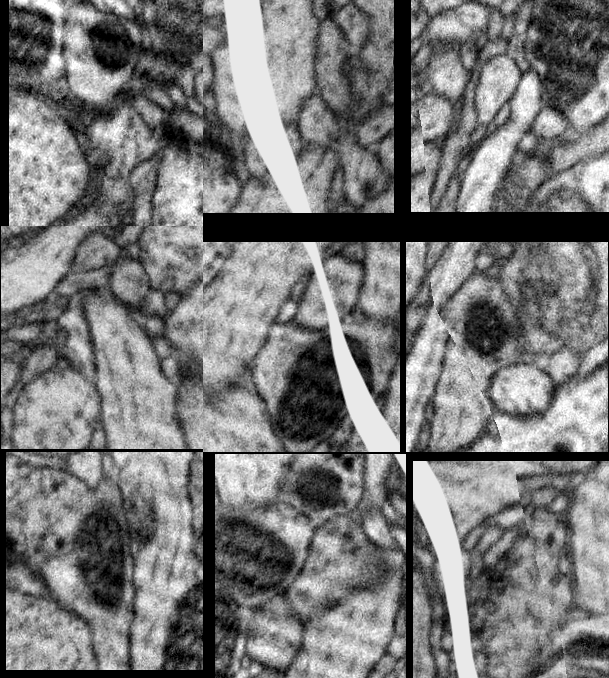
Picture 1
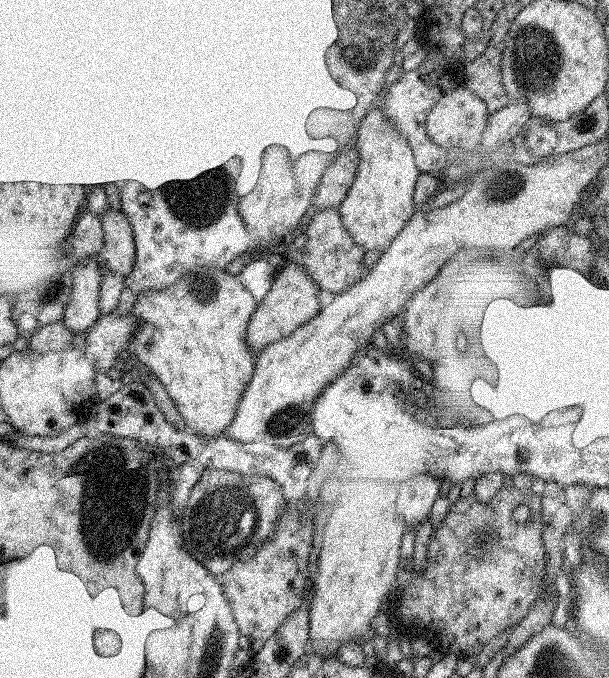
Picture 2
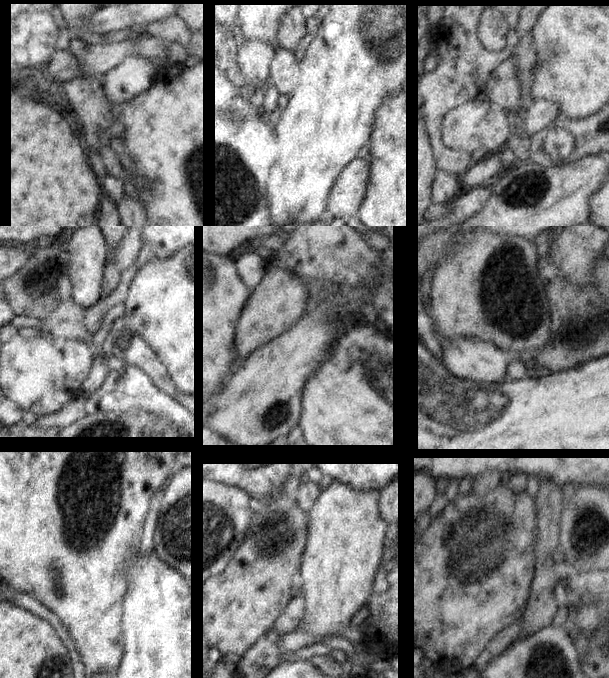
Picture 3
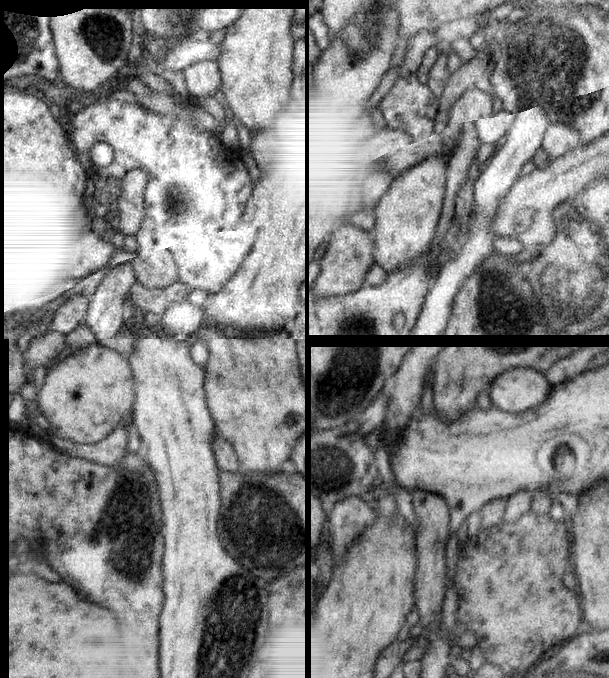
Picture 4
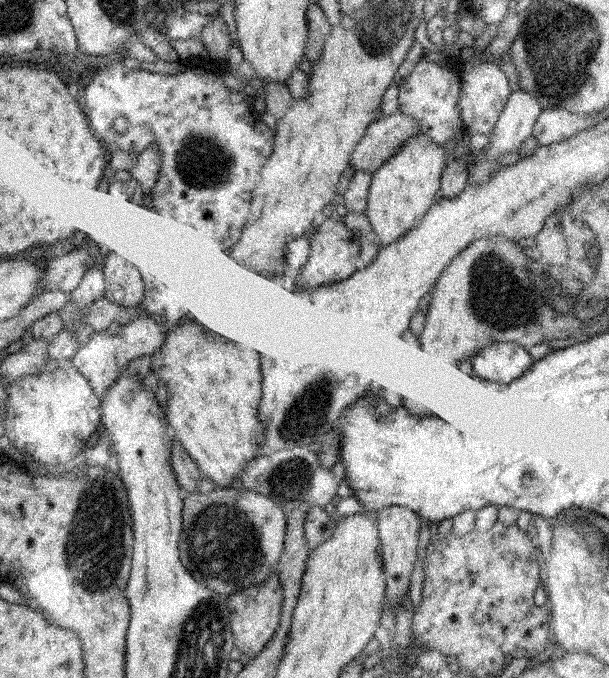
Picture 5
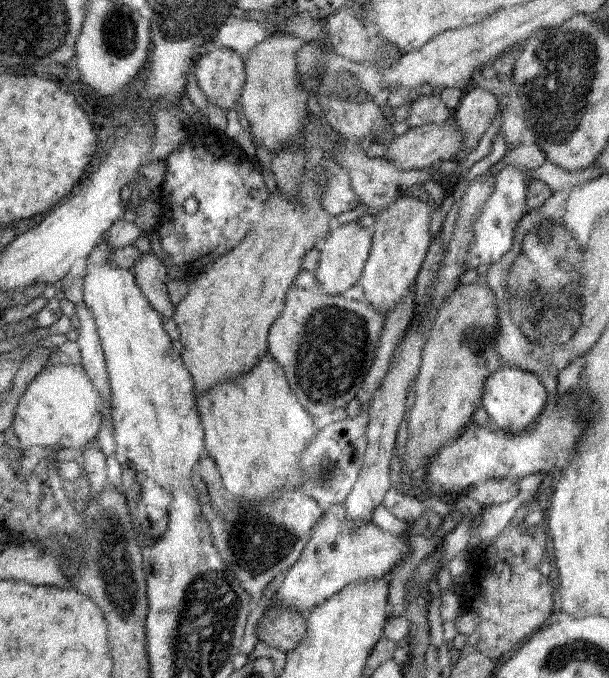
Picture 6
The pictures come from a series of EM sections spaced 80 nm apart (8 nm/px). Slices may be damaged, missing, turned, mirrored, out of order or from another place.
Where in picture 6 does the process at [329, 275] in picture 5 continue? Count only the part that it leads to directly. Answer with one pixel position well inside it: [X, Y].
[342, 257]

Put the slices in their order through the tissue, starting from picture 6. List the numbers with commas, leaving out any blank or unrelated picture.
6, 1, 4, 5, 2, 3

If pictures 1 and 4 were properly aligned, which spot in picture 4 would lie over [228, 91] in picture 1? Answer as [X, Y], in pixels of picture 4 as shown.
[242, 101]

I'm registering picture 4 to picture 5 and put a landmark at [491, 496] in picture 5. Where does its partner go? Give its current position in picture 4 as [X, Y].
[523, 478]

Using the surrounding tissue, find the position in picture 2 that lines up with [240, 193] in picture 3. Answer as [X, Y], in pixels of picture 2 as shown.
[218, 190]

